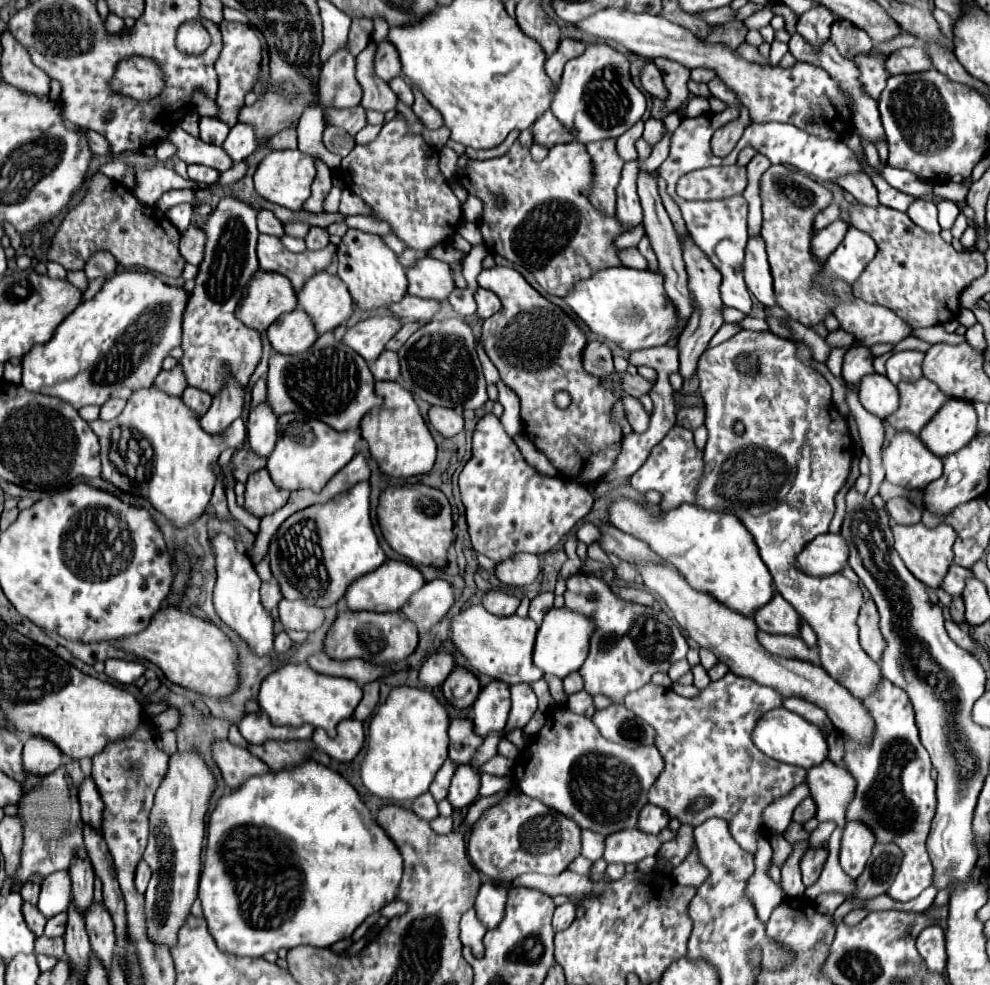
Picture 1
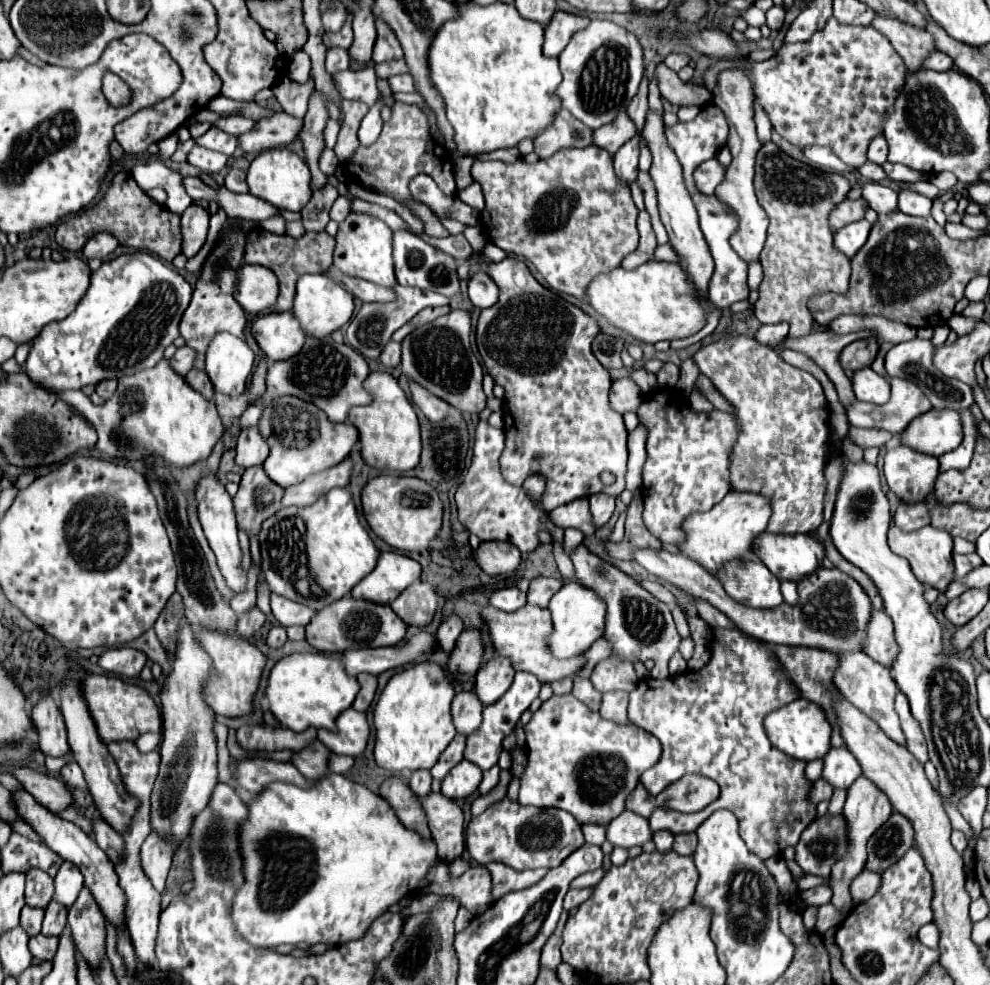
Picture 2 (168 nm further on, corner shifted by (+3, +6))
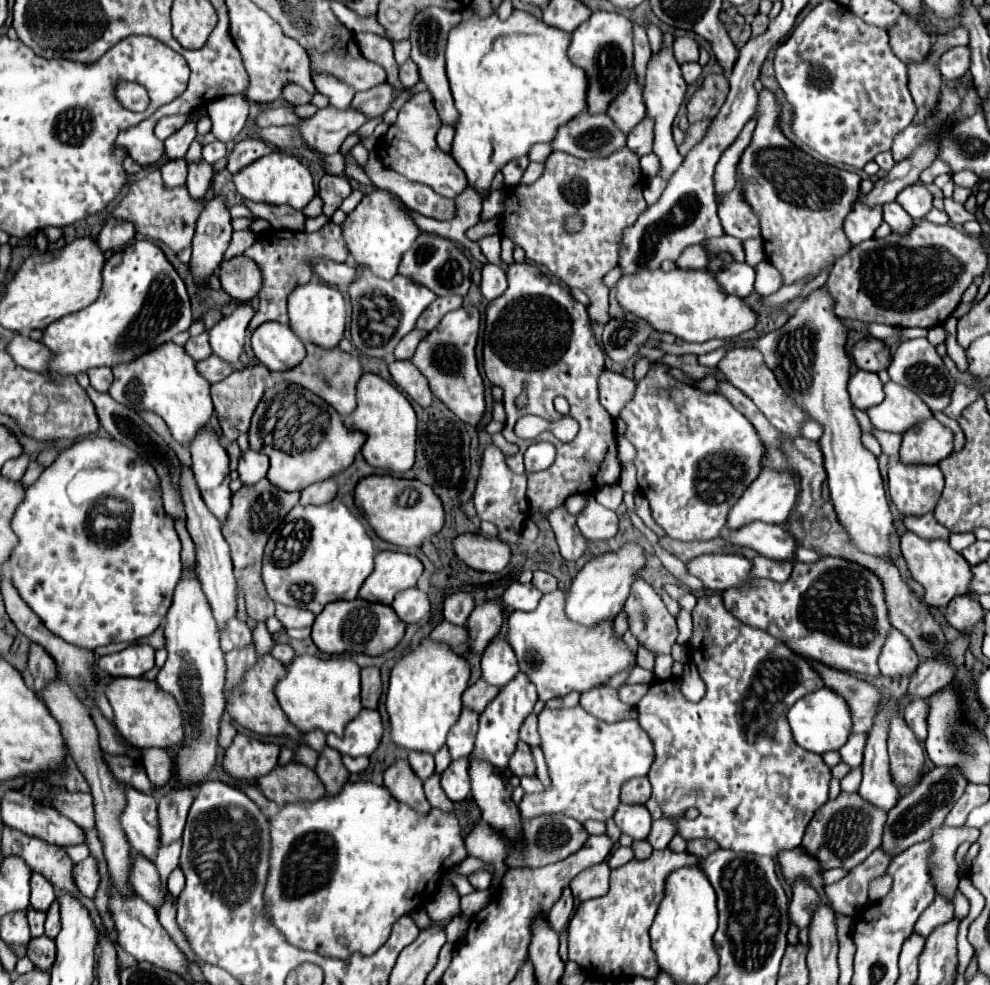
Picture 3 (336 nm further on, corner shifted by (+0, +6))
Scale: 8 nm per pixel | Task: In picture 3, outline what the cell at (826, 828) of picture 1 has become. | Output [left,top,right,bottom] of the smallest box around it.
[841,769,861,793]

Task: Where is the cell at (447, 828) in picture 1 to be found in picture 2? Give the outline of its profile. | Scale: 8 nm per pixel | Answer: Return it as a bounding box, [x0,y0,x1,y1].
[422,793,464,861]

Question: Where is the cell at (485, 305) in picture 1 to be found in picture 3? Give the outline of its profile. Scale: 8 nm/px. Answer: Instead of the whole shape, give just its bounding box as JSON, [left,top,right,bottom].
[481,263,507,301]

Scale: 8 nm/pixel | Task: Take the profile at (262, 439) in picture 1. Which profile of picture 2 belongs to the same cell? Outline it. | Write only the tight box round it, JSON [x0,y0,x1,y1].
[236,427,268,469]

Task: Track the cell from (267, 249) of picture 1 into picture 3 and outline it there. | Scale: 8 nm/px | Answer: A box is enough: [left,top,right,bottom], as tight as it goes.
[245,221,347,329]

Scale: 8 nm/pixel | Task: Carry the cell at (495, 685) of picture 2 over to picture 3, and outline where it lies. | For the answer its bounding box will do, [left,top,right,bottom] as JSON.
[481,639,517,687]

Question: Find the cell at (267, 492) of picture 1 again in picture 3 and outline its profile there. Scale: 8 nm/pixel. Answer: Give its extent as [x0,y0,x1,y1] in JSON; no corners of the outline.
[225,479,299,621]

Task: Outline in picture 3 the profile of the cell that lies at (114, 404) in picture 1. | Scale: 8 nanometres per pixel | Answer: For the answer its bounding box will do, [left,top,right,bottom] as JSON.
[87,367,113,393]

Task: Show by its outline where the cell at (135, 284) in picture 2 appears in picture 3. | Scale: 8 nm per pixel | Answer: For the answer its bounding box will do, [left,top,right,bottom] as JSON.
[41,239,193,375]

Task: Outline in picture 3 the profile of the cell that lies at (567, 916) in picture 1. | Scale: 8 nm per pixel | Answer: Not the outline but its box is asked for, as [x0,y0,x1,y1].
[571,863,609,901]

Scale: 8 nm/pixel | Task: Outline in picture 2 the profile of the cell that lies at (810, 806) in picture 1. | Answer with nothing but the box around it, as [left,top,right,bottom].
[810,777,832,803]

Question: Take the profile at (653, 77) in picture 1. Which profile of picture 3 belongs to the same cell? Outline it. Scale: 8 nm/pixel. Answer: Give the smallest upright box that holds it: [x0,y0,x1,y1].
[687,75,729,123]

